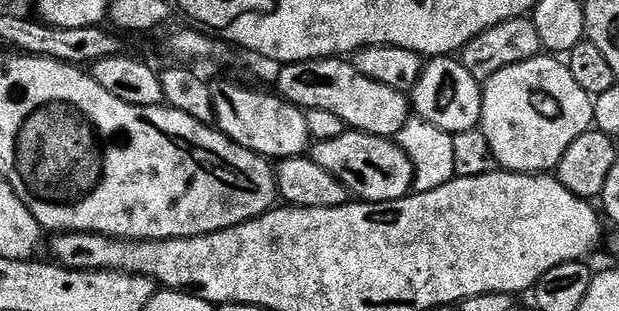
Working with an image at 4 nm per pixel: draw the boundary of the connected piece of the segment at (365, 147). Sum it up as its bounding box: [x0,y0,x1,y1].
[310,130,415,204]

